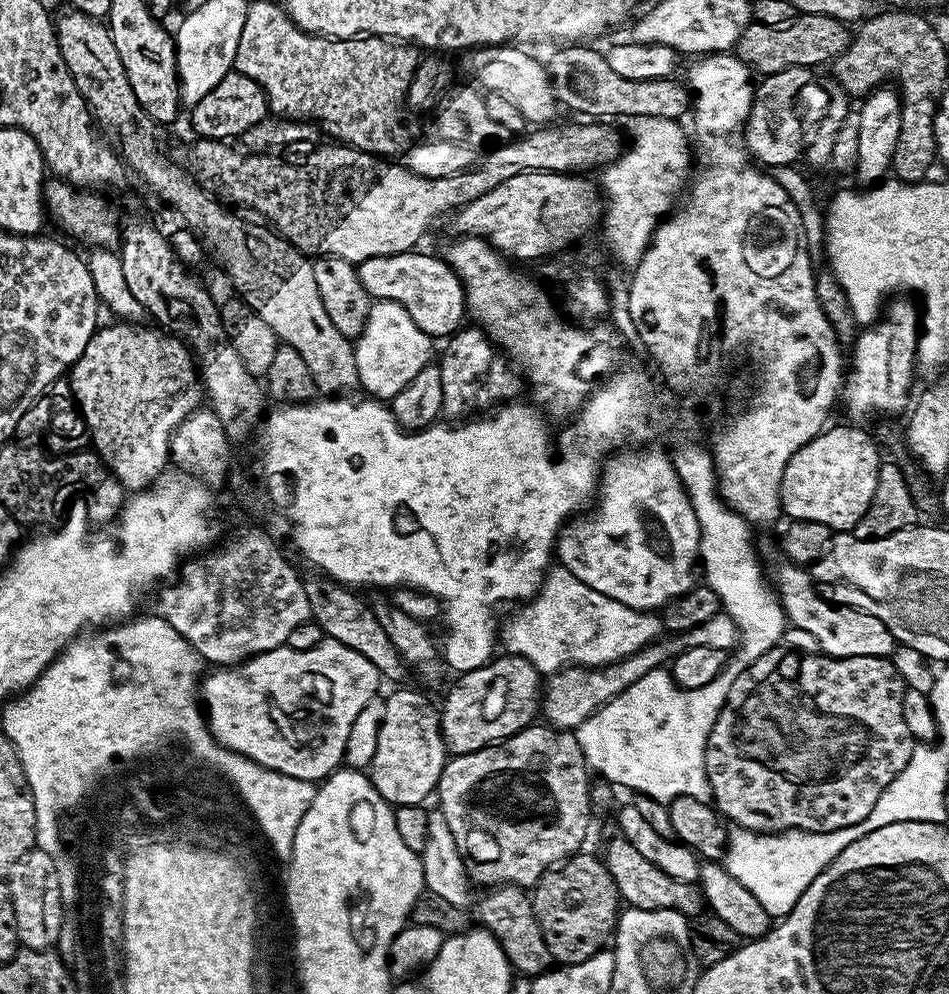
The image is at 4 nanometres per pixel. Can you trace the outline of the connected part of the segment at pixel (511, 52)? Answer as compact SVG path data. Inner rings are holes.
M485 46L467 53L468 72L485 93L501 95L521 111L527 123L544 126L556 116L558 101L548 69L520 46Z

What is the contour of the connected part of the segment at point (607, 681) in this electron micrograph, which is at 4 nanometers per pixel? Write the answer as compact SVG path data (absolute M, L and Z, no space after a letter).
M722 610L714 614L714 618L702 622L702 626L694 626L694 630L679 634L668 634L649 644L647 648L627 656L616 664L606 664L603 668L582 668L573 666L564 668L561 672L549 675L542 688L542 716L551 727L565 730L575 730L590 714L594 714L604 704L609 704L622 690L626 690L638 678L650 674L650 670L663 668L675 660L676 655L694 646L710 646L713 650L731 653L737 647L740 631L734 622Z

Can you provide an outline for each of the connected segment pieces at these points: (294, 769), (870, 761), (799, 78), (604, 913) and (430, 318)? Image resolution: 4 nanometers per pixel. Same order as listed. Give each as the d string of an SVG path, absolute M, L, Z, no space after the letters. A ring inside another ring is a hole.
M326 638L318 646L310 650L294 650L283 646L272 649L266 653L258 653L251 659L245 660L235 666L220 666L215 669L216 673L212 677L205 679L202 684L202 708L206 713L206 723L212 730L212 735L216 737L216 743L221 748L227 748L230 752L239 752L261 764L263 768L274 770L278 774L286 774L290 778L302 778L313 782L323 782L341 767L346 750L346 742L350 738L350 726L354 726L354 718L358 718L358 713L362 711L362 706L366 702L377 699L376 692L382 685L380 671L370 662L370 658L364 658L358 654L358 650L350 650L350 646L342 646L342 642Z
M777 646L771 648L762 658L750 664L738 678L734 678L734 686L730 686L730 694L710 730L710 738L706 742L706 774L708 787L714 807L725 821L735 827L745 828L757 834L775 834L777 832L829 832L842 830L846 826L854 826L874 810L874 802L906 770L906 762L910 762L910 754L914 747L914 737L906 726L904 717L904 694L906 687L891 659L883 656L837 656L794 654L791 648Z
M790 66L781 72L775 72L755 85L752 109L748 121L742 129L744 147L749 157L769 169L795 165L796 159L801 159L806 148L806 136L800 133L800 120L796 117L796 99L800 91L808 84L809 69Z
M584 855L569 856L559 866L545 871L530 892L532 913L557 965L586 962L586 958L605 951L604 943L613 939L622 911L622 901L608 865L599 855Z
M421 250L370 258L358 265L362 286L373 301L398 302L427 336L447 338L459 332L466 320L466 289L447 259L427 256Z

